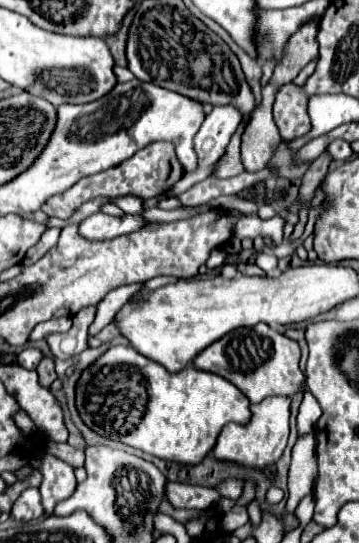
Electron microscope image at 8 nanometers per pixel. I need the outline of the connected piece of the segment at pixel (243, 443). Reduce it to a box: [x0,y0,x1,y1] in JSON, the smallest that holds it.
[213,397,291,469]

